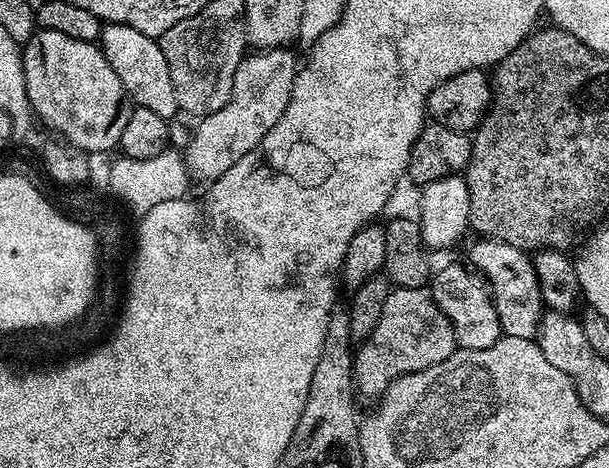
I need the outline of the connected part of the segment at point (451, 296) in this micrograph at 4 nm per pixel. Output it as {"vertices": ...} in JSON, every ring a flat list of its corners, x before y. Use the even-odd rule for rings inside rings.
{"vertices":[[450,263,439,272,437,270,431,278,430,290,434,302,452,323,454,334,461,348,484,350,485,347,492,347,492,344,503,336,493,298,483,278,471,270,467,264]]}

